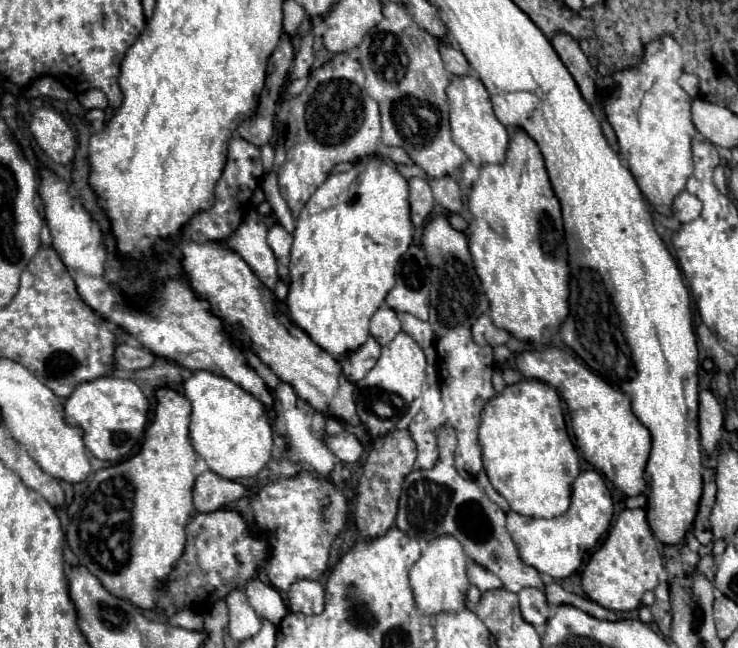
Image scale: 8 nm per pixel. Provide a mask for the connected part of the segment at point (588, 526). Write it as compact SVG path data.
M590 469L590 471L582 471L576 477L572 501L564 515L554 519L532 519L532 517L524 517L520 513L508 511L506 527L512 541L518 547L520 559L526 565L554 579L564 579L564 577L570 577L582 565L586 551L590 551L596 545L596 541L602 537L602 533L606 533L612 521L612 513L614 513L614 503L612 503L610 491L606 489L602 477Z

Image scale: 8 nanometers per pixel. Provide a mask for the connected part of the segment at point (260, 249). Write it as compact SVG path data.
M246 219L222 245L236 251L252 267L256 277L260 277L260 281L266 287L274 289L278 281L278 277L274 277L274 273L278 275L278 263L266 241L266 235L268 235L268 227L264 225L264 221Z

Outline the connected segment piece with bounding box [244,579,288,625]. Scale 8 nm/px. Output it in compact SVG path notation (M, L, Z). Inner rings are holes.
M252 579L244 587L244 593L246 593L246 597L248 597L248 601L250 601L250 605L252 605L254 611L260 611L260 613L274 611L272 619L268 619L274 625L280 625L280 621L286 617L288 607L286 607L284 599L280 597L280 593L274 587L262 583L260 579Z

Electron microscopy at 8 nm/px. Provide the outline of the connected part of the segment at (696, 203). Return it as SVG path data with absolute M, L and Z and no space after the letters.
M682 191L680 195L676 195L676 199L672 203L672 215L680 223L690 223L692 219L696 219L696 215L700 215L700 211L702 211L700 199L690 195L688 191Z

